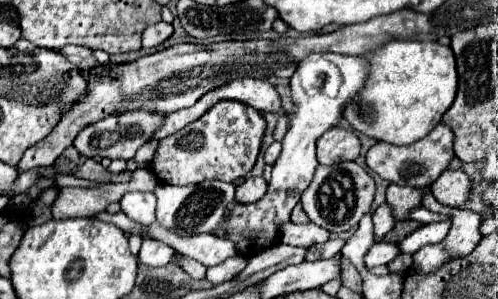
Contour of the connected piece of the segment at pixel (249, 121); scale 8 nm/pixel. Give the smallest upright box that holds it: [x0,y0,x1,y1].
[151,100,265,186]

